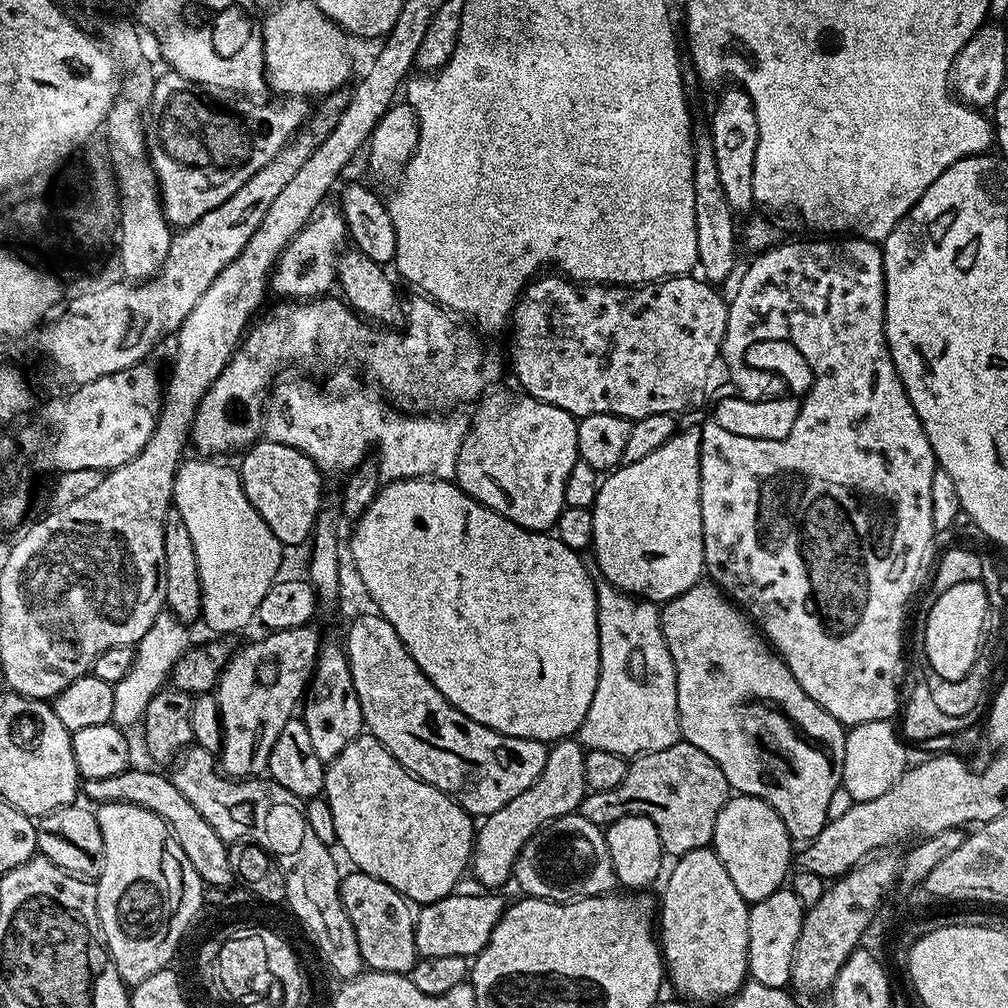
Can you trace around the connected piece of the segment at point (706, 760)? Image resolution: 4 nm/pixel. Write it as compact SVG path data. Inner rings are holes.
M679 743L666 746L666 750L647 752L635 757L626 770L626 778L614 786L614 790L598 790L588 792L580 803L579 815L585 816L590 822L601 826L613 824L618 818L627 816L645 816L658 826L658 838L662 842L665 853L669 857L685 856L690 850L707 848L714 838L714 826L718 822L718 814L724 809L724 803L730 798L730 789L726 782L726 774L722 774L722 766L710 758L710 754L698 750L693 744Z

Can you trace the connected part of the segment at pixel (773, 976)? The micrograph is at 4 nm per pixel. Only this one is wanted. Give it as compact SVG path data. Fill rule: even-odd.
M785 886L774 890L770 898L751 905L748 909L748 974L753 980L770 987L787 989L790 984L790 966L794 962L794 945L798 943L798 934L806 906L791 890Z

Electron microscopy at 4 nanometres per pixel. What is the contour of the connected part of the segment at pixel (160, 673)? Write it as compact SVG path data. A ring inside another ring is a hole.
M165 610L154 618L154 626L142 634L142 638L134 646L136 657L126 674L114 685L114 714L111 723L121 730L128 730L131 724L139 725L144 719L146 706L150 706L150 698L165 687L166 679L178 662L182 653L188 651L190 641L185 621L179 620L171 612Z

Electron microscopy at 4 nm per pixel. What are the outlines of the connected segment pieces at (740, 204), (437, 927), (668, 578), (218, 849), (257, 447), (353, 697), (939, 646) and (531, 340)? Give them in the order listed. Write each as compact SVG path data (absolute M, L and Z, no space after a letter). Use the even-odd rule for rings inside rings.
M728 86L716 100L716 109L712 112L710 135L714 142L714 158L718 161L718 179L726 193L726 202L730 202L732 211L737 214L754 208L754 154L758 150L758 118L754 114L754 102L739 86Z
M453 894L438 902L423 905L415 913L416 929L414 942L420 956L443 958L458 954L474 958L490 942L490 934L494 934L494 926L504 916L505 901L500 901L496 894L480 894L484 896L460 896Z
M677 431L658 450L646 454L642 462L624 464L603 477L600 493L592 505L596 564L605 581L642 600L667 602L701 583L704 570L702 506L700 505L700 434Z
M129 766L122 774L114 774L111 778L83 781L83 795L88 795L93 800L91 803L96 806L110 802L126 802L127 804L137 804L158 814L158 818L162 818L168 823L168 828L174 834L178 846L182 846L186 858L190 858L190 866L194 866L194 870L198 870L200 879L204 881L205 885L212 887L213 884L216 888L224 888L228 883L233 883L234 873L228 857L229 845L222 838L218 838L218 834L214 834L210 822L206 822L206 818L202 818L202 814L198 814L198 810L194 810L194 806L188 801L186 794L182 794L182 790L178 790L171 775L163 776L160 772L147 772L144 768L136 767Z
M267 438L251 445L244 454L238 471L246 498L257 508L258 514L283 546L300 544L303 540L305 543L316 527L316 515L322 507L322 473L315 459Z
M321 643L320 655L316 658L316 666L312 669L312 678L302 700L302 712L303 708L302 719L310 733L310 746L314 746L314 754L318 754L322 761L333 760L342 754L342 750L365 731L362 706L354 690L354 678L350 674L343 643Z
M981 581L961 582L959 586L950 586L950 590L938 597L923 619L924 652L928 655L926 664L933 667L942 678L962 678L981 653L981 641L988 622L986 590Z
M552 274L556 276L544 276L541 275L539 278L533 279L529 283L528 287L520 293L519 300L516 301L516 307L513 308L512 314L510 317L510 328L512 324L512 368L516 371L516 380L521 389L527 395L533 396L535 400L541 400L547 404L553 404L558 406L562 410L566 410L571 416L577 418L583 418L589 416L590 414L610 414L613 412L616 416L624 416L627 420L633 422L646 418L650 414L681 414L687 408L692 408L695 404L700 404L704 400L704 391L708 388L708 375L712 372L712 367L716 364L716 355L719 352L722 352L722 345L724 342L724 335L726 334L726 326L728 325L728 304L726 303L725 297L724 300L719 296L717 289L713 285L709 284L707 280L703 278L697 278L695 280L695 275L685 274L682 276L669 276L667 280L662 280L654 284L642 284L639 286L613 286L610 284L589 284L587 282L577 282L563 274Z

